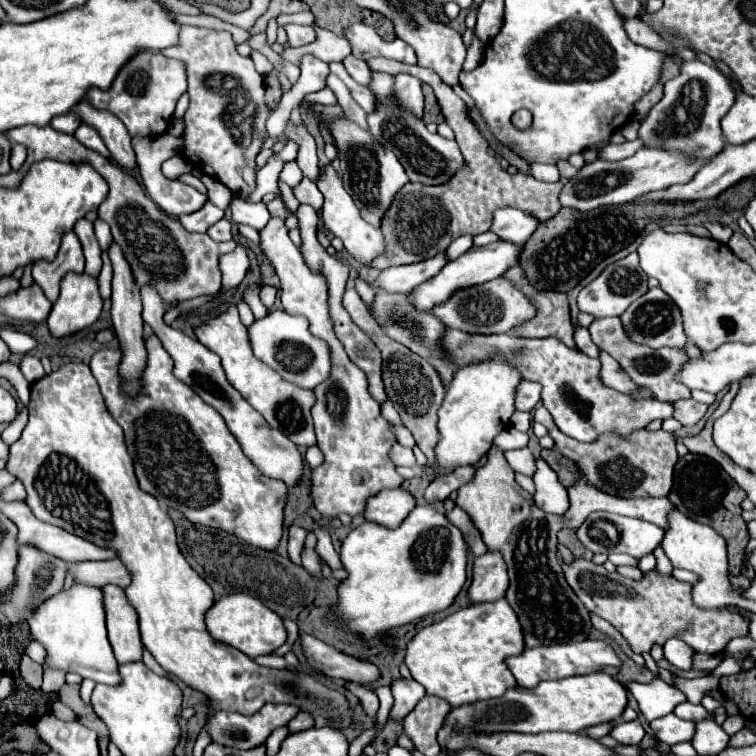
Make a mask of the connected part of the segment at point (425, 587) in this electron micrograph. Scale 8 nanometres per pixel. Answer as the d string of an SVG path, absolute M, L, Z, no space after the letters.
M417 506L395 530L387 530L375 522L363 522L343 540L341 562L349 572L349 578L339 586L339 602L333 606L329 616L333 616L335 622L347 622L349 632L371 640L395 626L403 626L427 614L441 612L453 604L467 580L467 554L469 546L461 530L431 506Z

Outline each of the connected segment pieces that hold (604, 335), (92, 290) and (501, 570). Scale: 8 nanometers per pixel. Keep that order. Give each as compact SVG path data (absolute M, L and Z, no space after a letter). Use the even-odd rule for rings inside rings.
M599 318L589 326L589 334L593 338L593 342L607 354L611 354L621 368L631 376L631 380L639 386L649 388L657 400L663 402L673 402L673 400L681 400L681 398L689 398L689 388L681 386L681 382L677 382L677 378L673 378L673 374L677 374L677 370L681 370L681 366L685 366L685 360L689 362L689 356L685 352L685 348L673 350L673 348L661 348L661 350L651 350L649 346L641 346L637 342L633 342L623 328L621 318Z
M65 274L61 292L47 318L53 336L67 336L85 326L91 326L103 308L99 284L89 274Z
M485 552L475 558L473 582L469 588L469 598L473 604L493 602L505 596L509 586L509 576L505 570L505 560L497 552Z

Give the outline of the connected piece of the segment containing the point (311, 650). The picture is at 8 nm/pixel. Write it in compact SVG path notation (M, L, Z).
M301 634L301 640L303 640L303 652L309 658L311 668L323 672L325 676L353 680L359 684L371 684L381 678L381 672L373 662L343 654L337 648L309 634Z

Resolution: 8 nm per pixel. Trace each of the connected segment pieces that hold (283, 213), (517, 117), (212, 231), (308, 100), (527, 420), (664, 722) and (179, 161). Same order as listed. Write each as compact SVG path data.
M282 197L275 198L269 203L267 203L267 209L271 216L286 218L287 217L287 209L284 204L284 200Z
M525 109L519 110L512 116L512 123L518 129L525 130L532 123L532 114Z
M225 218L219 220L217 224L213 224L213 226L207 230L207 234L209 234L215 242L227 242L227 240L233 238L233 234L231 234L231 224L229 224Z
M325 88L325 90L319 90L319 92L307 94L307 96L303 98L303 104L309 104L309 106L313 106L313 104L329 106L329 104L337 104L337 98L335 98L335 94L333 94L329 88Z
M515 412L511 416L511 426L521 432L527 432L531 428L531 414L529 412Z
M667 714L663 718L657 718L651 722L651 728L655 736L663 744L677 744L677 742L689 742L695 734L695 722L681 720L675 714Z
M173 156L169 160L163 162L163 174L169 180L177 180L181 174L189 174L193 168L189 166L189 162L185 162L183 156Z

